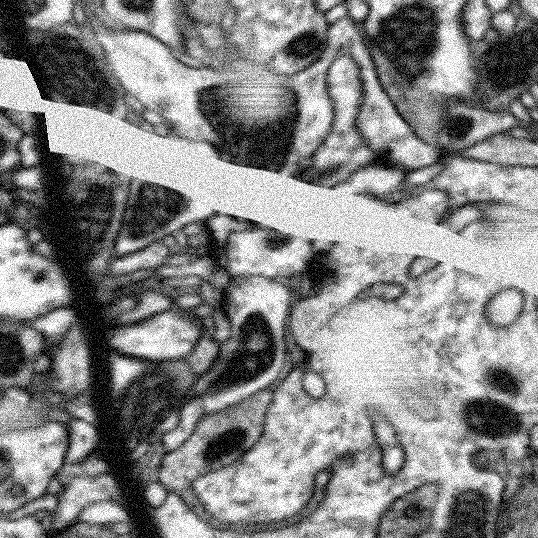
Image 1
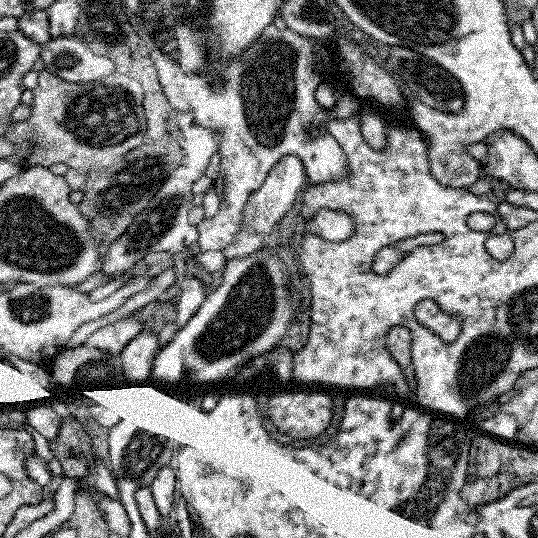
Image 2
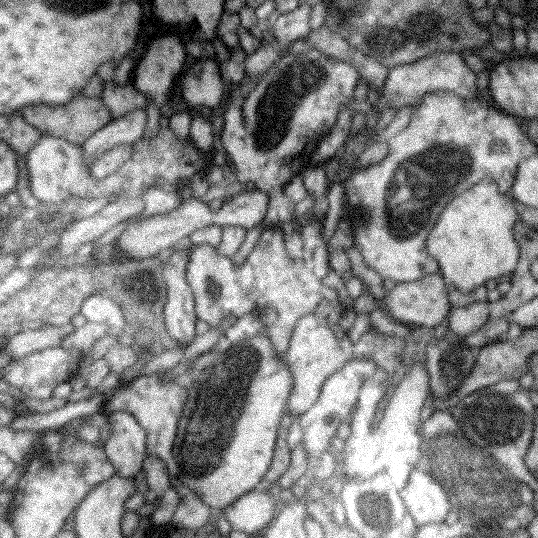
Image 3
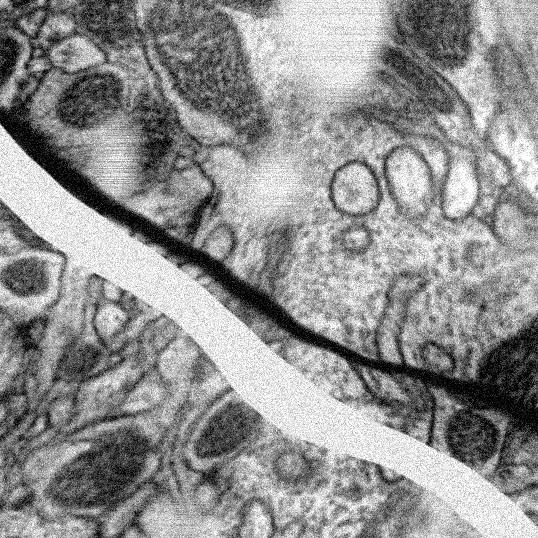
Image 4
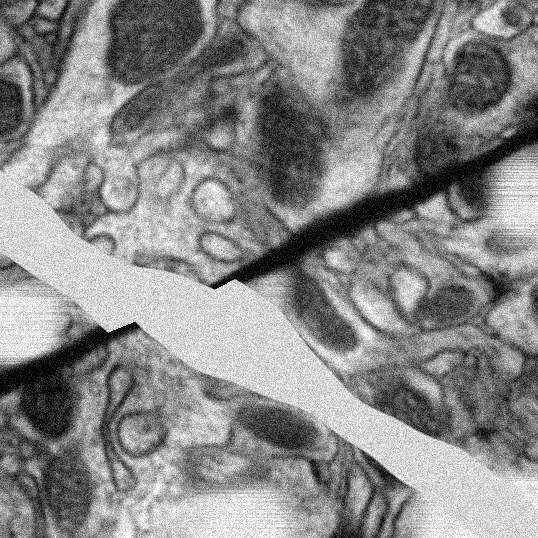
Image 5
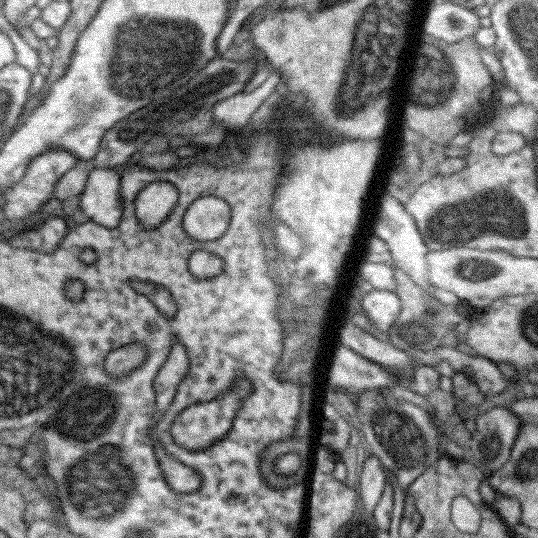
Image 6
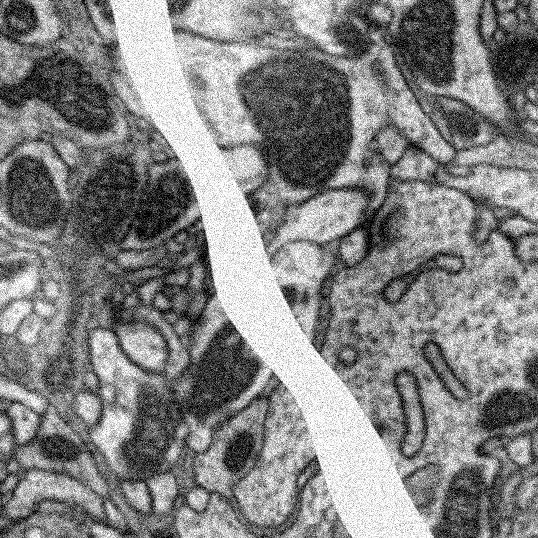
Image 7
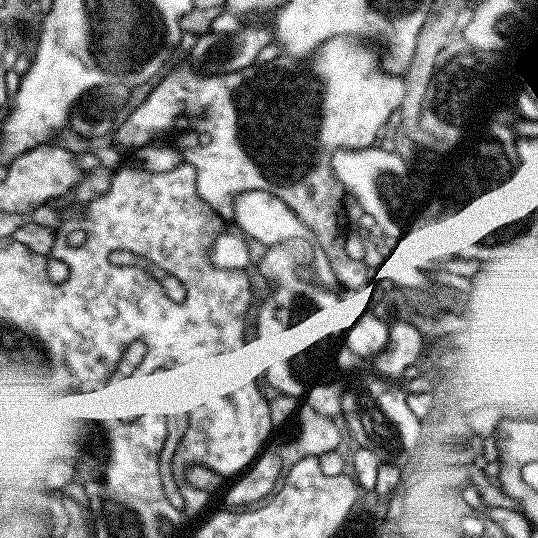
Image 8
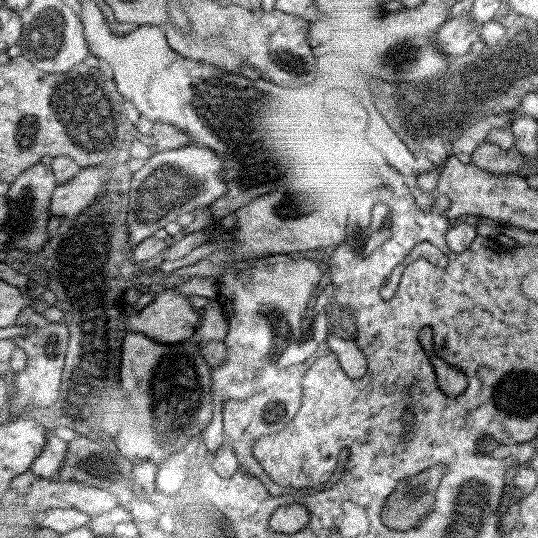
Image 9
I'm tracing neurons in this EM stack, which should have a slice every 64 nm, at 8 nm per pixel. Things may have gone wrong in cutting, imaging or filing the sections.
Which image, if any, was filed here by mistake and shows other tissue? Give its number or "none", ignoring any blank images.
3

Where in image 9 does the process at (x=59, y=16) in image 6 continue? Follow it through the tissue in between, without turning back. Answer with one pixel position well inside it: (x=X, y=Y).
(x=485, y=8)

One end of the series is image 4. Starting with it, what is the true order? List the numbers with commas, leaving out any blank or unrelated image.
4, 6, 5, 2, 8, 7, 1, 9

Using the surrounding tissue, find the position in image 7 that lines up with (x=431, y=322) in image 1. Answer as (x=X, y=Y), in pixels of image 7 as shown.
(x=491, y=310)

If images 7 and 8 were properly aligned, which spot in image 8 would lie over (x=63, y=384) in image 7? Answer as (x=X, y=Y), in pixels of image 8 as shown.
(x=437, y=389)

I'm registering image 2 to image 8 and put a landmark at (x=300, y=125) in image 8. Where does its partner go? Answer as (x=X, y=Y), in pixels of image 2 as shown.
(x=253, y=91)

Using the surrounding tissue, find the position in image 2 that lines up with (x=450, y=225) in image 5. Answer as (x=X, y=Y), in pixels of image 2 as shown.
(x=96, y=287)

